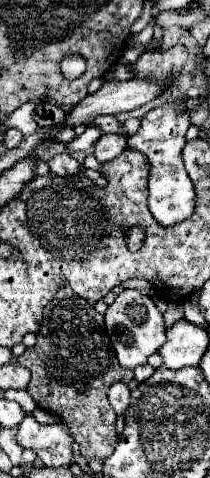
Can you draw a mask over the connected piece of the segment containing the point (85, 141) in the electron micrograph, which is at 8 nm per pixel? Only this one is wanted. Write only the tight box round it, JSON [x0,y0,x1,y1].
[67,126,101,152]

